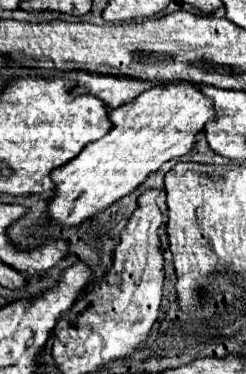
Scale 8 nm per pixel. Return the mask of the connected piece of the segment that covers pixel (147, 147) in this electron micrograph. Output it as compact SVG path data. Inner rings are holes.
M187 83L157 85L113 109L109 115L111 131L99 141L85 145L75 159L51 171L55 189L47 203L49 225L77 227L85 219L105 211L109 205L129 195L165 161L189 153L195 145L195 135L213 117L211 101L195 85Z

